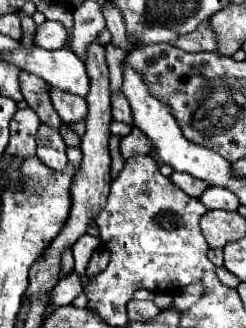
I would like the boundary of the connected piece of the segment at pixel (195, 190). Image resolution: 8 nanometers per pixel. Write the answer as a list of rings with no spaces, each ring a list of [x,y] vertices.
[[[172,173],[170,179],[172,179],[184,193],[188,193],[190,197],[200,197],[200,195],[210,187],[210,183],[200,181],[200,179],[196,179],[196,177],[188,175],[188,173]]]

